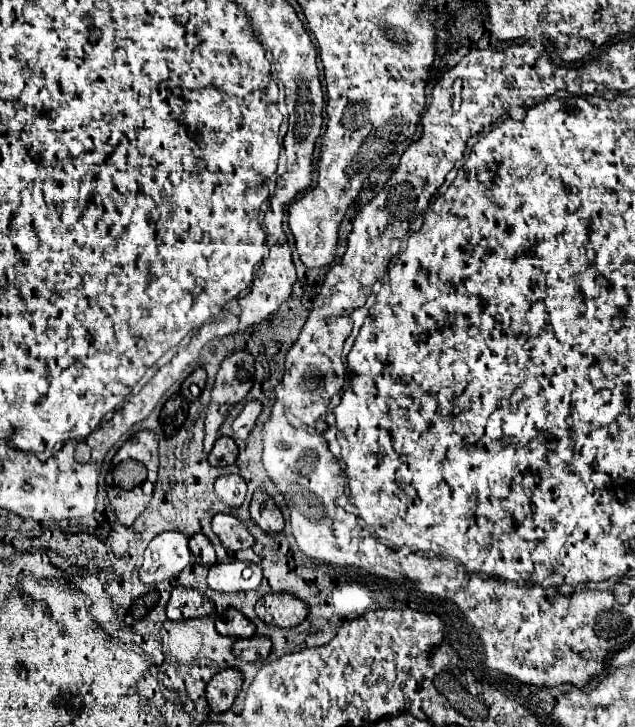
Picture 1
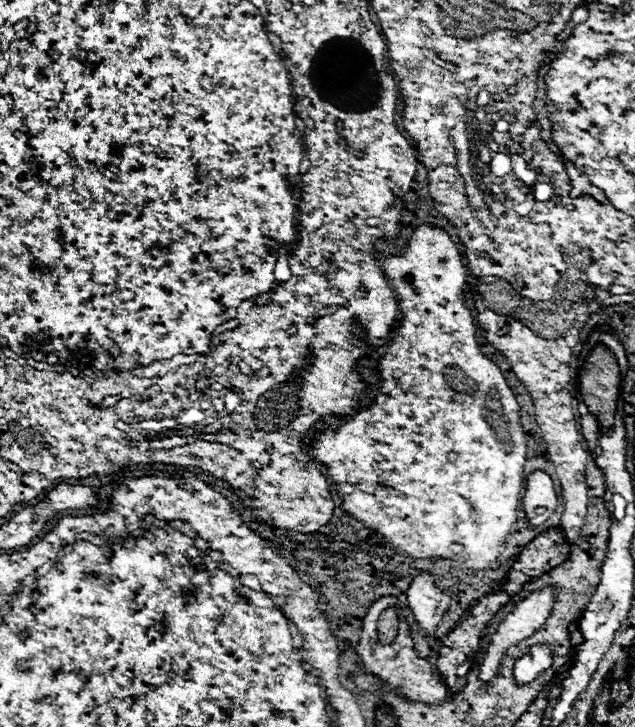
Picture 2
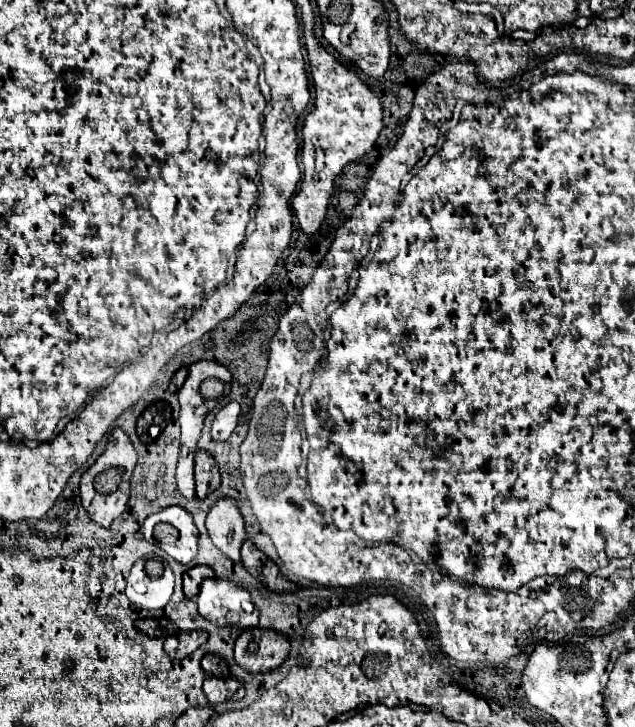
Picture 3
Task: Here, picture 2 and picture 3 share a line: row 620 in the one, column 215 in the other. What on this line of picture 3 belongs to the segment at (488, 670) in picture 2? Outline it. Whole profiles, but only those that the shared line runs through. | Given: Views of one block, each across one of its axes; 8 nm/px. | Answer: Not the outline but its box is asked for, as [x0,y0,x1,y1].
[206,498,246,562]

